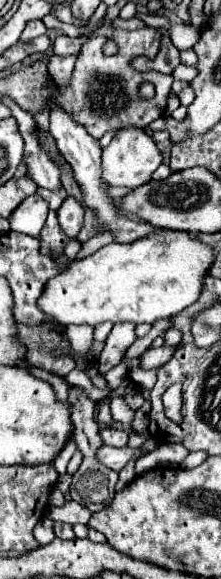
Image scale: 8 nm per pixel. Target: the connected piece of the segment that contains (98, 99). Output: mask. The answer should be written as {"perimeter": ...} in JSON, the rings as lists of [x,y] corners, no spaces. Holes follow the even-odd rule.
{"perimeter":[[[151,27],[137,29],[137,31],[115,29],[113,41],[117,43],[115,55],[103,53],[103,45],[107,43],[107,37],[95,37],[83,43],[75,69],[73,69],[71,85],[65,91],[57,91],[57,101],[61,101],[61,105],[65,105],[65,109],[69,109],[73,117],[77,117],[77,121],[81,121],[81,125],[85,125],[85,129],[89,129],[93,137],[101,137],[109,129],[121,129],[129,125],[147,127],[151,121],[159,119],[165,113],[167,97],[171,93],[171,83],[173,83],[171,75],[159,73],[155,69],[147,73],[137,73],[129,67],[129,59],[133,55],[145,55],[149,59],[157,55],[159,45],[161,45],[159,43],[161,35],[155,29]],[[143,81],[149,81],[155,85],[155,97],[149,101],[139,99],[135,93],[137,85]]]}

